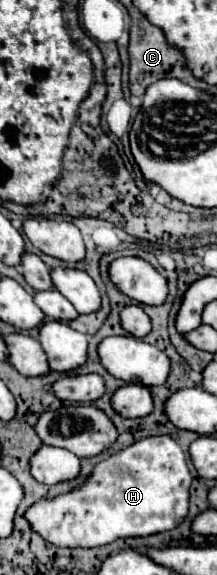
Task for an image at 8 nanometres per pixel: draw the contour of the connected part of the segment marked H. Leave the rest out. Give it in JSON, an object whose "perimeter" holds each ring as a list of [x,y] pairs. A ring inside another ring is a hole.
{"perimeter":[[[149,436],[131,444],[119,454],[113,454],[111,458],[99,462],[89,480],[81,488],[61,494],[53,500],[35,502],[27,510],[25,518],[29,520],[35,532],[39,532],[47,542],[55,546],[95,548],[111,544],[119,538],[151,536],[177,528],[189,514],[189,486],[191,486],[191,472],[187,468],[187,460],[181,446],[169,436]]]}

